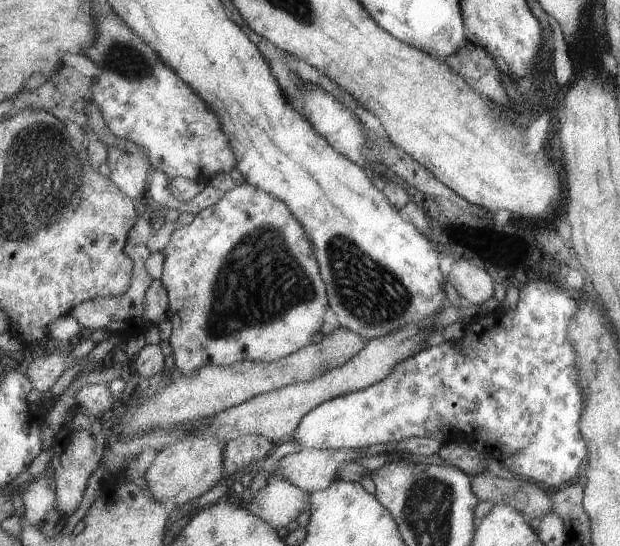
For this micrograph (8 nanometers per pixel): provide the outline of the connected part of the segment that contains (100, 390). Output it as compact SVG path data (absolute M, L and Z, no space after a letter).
M85 384L81 390L77 390L75 394L77 398L77 406L81 414L87 414L91 418L99 418L105 410L113 408L113 392L109 390L109 386L105 384Z

